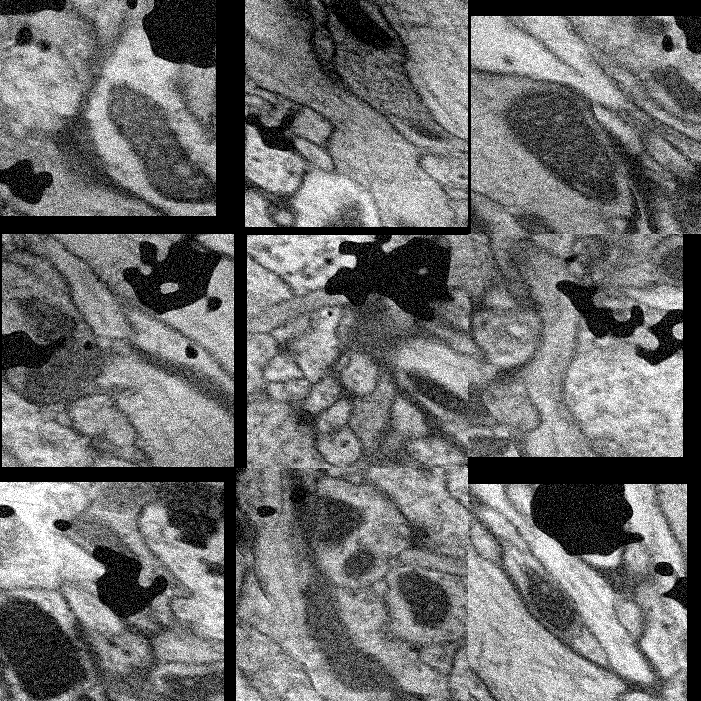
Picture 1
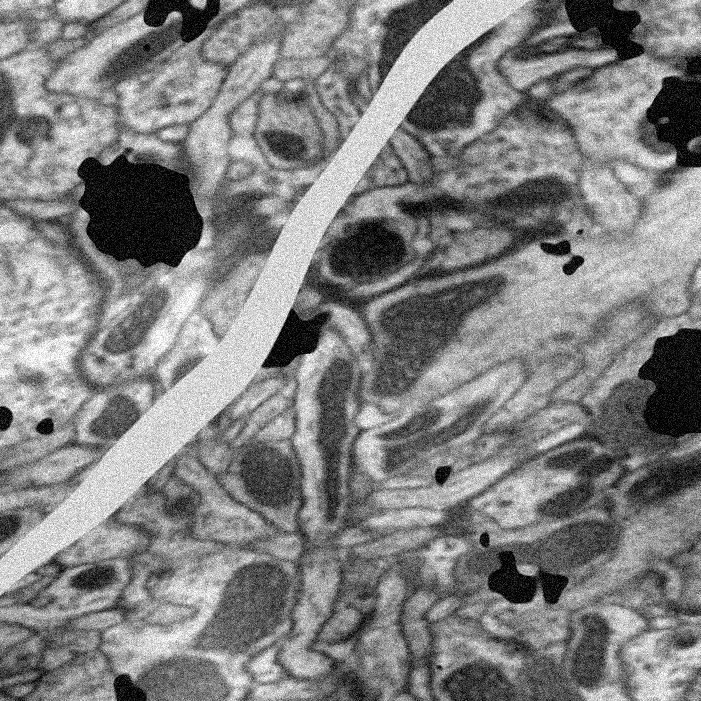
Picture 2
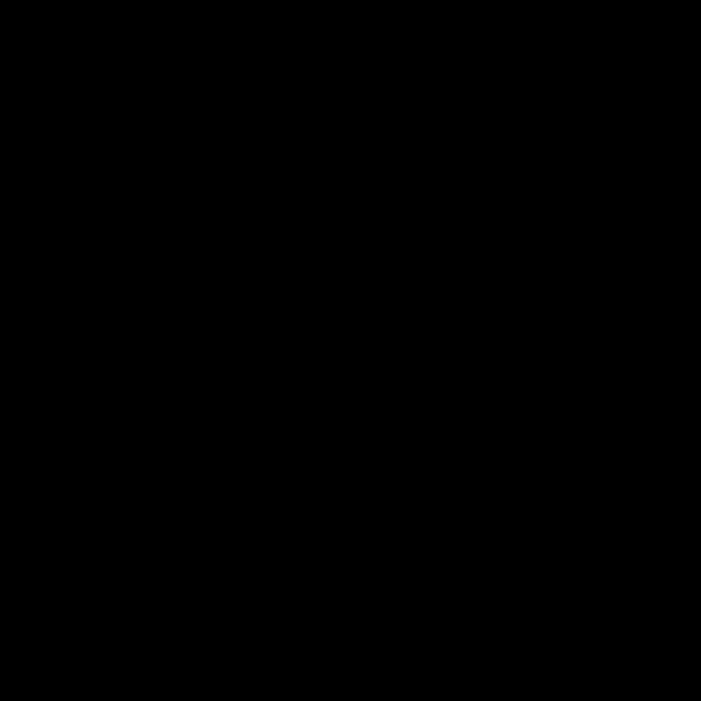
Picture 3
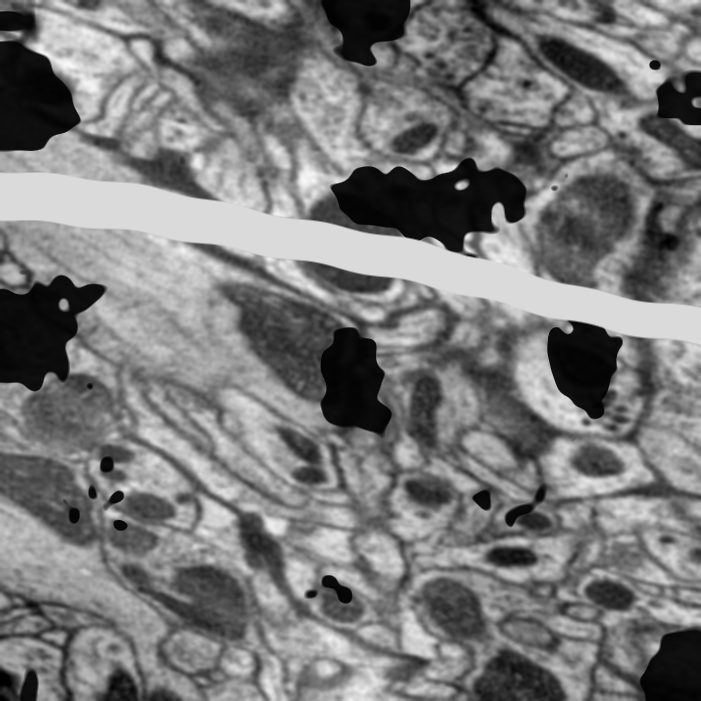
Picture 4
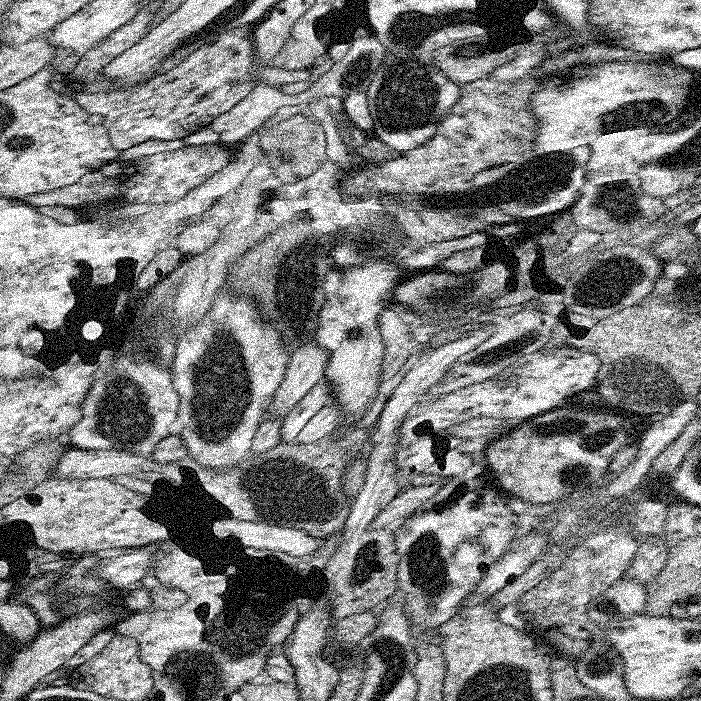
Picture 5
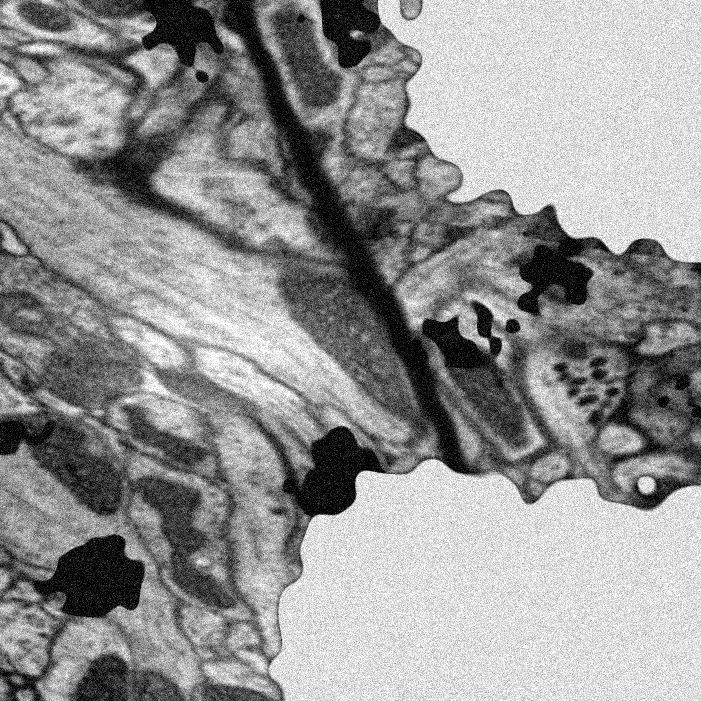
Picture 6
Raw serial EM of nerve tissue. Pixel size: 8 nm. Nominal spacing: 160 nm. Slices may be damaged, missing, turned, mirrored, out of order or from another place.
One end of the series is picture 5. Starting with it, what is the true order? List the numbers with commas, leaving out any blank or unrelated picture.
5, 2, 4, 6, 1

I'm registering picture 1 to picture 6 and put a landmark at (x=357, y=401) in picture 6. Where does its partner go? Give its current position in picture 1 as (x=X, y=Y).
(x=534, y=176)

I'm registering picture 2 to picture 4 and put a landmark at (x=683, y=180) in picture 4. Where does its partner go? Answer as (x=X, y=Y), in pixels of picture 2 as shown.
(x=15, y=198)

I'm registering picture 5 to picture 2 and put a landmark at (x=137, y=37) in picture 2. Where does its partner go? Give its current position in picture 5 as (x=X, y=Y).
(x=125, y=73)

